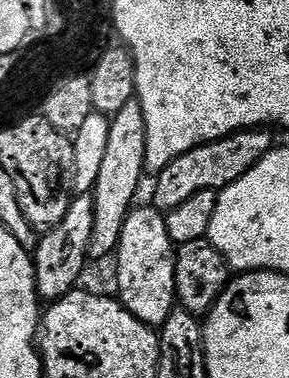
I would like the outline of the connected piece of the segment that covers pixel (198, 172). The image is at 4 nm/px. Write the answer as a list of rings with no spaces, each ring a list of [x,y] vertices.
[[[267,128],[239,130],[236,134],[225,136],[216,142],[206,142],[204,146],[194,146],[189,152],[177,156],[163,170],[154,175],[155,191],[150,201],[156,210],[166,212],[181,208],[189,196],[197,196],[202,190],[224,190],[233,180],[241,180],[253,164],[257,164],[273,149],[272,131]]]

